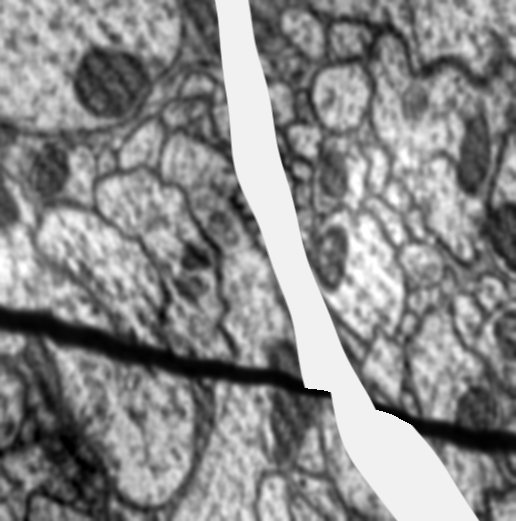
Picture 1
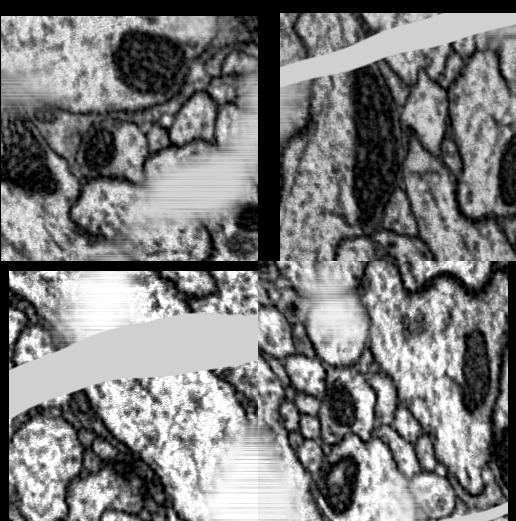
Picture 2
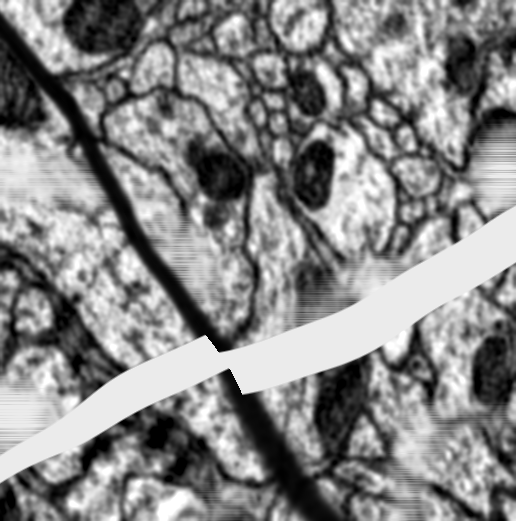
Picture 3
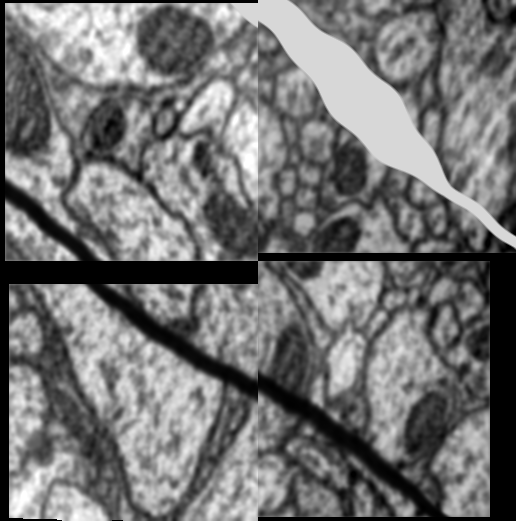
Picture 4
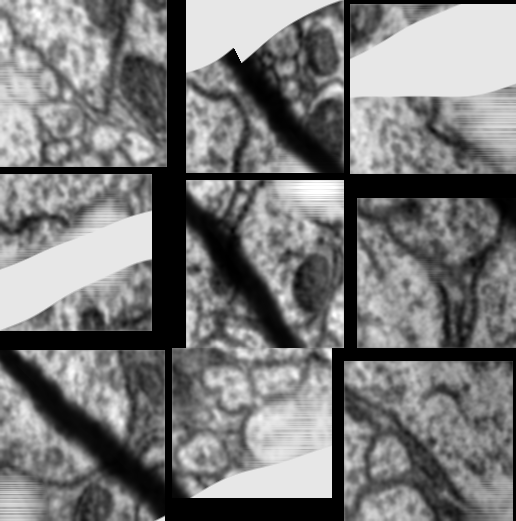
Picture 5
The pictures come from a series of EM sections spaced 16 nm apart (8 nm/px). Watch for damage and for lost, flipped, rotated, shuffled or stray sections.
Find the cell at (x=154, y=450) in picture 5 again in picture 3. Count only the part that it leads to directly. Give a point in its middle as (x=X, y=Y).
(x=191, y=8)

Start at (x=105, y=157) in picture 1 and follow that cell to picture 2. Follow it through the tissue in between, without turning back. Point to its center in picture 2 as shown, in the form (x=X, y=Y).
(x=158, y=139)

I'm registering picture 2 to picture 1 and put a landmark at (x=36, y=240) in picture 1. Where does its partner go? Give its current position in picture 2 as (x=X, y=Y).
(x=73, y=212)

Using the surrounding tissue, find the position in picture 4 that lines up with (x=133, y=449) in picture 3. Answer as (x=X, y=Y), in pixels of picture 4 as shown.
(x=66, y=454)

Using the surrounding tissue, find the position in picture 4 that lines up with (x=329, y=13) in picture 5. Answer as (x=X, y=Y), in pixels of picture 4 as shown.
(x=409, y=87)

